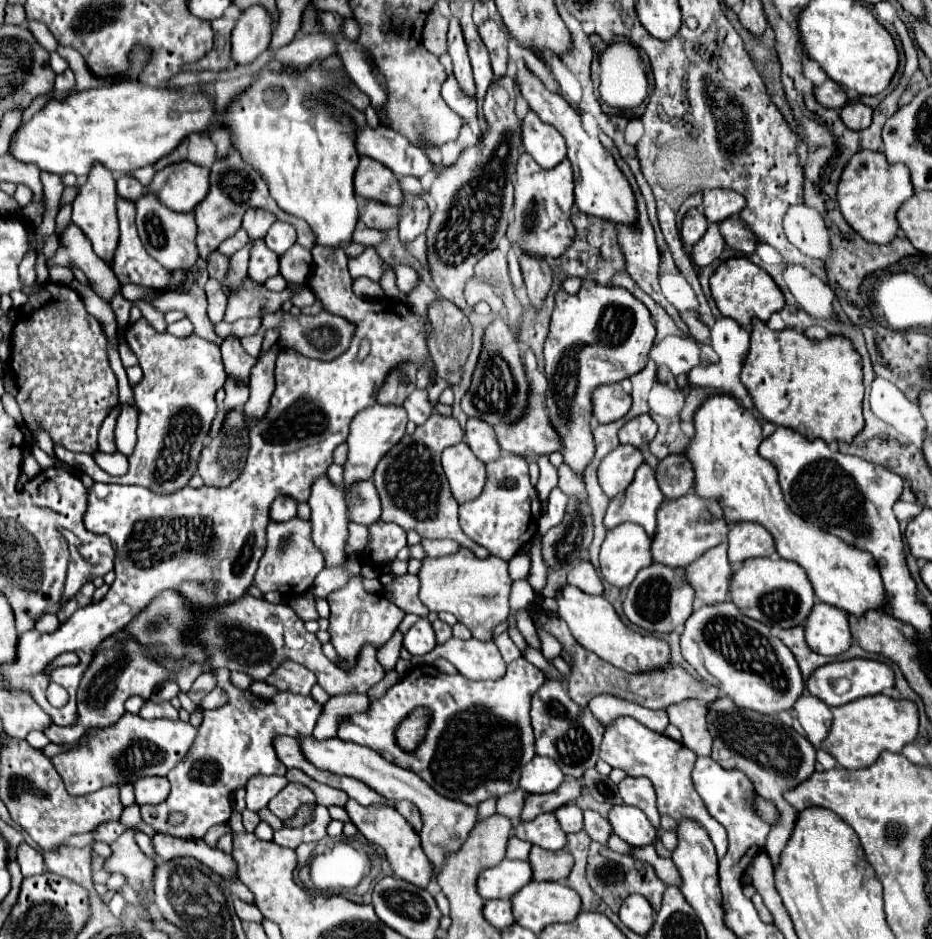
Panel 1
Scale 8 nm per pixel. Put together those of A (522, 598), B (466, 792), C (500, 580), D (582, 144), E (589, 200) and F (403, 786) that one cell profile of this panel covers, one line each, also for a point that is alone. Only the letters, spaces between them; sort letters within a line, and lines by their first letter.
A
B
C
D E
F

